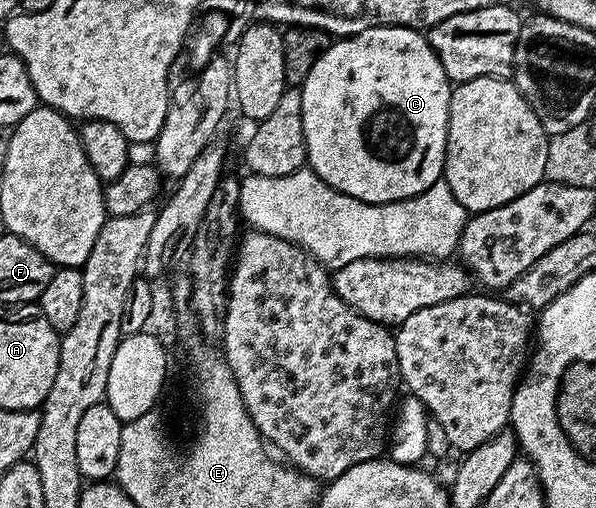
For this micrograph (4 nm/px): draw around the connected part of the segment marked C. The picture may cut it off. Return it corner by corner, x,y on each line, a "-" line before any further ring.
375,27
333,42
300,87
307,166
334,189
367,203
409,199
441,182
453,84
415,27

